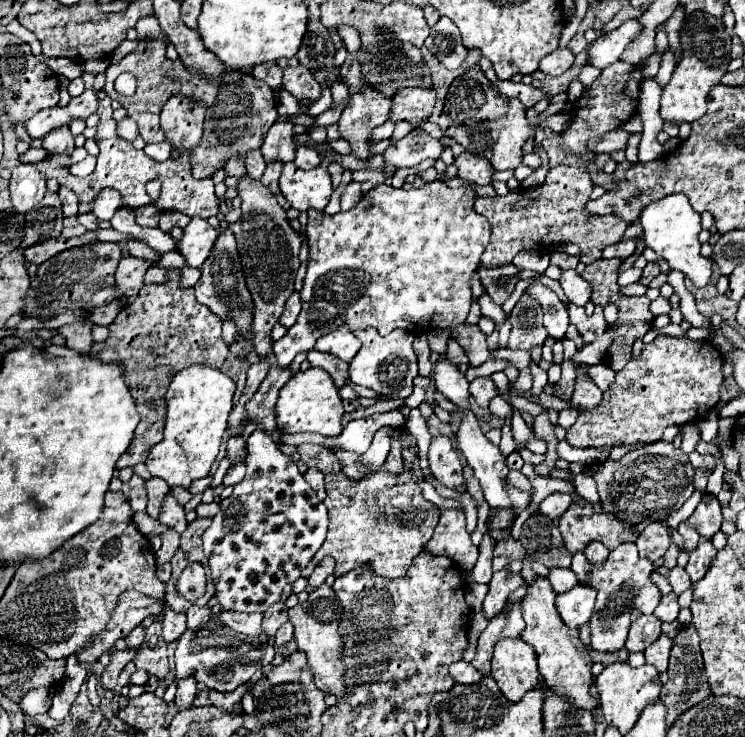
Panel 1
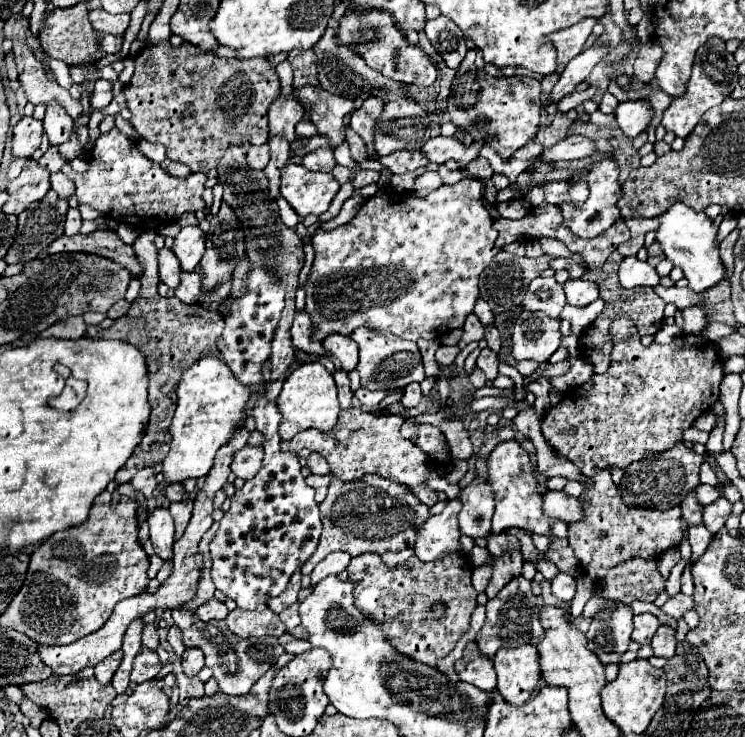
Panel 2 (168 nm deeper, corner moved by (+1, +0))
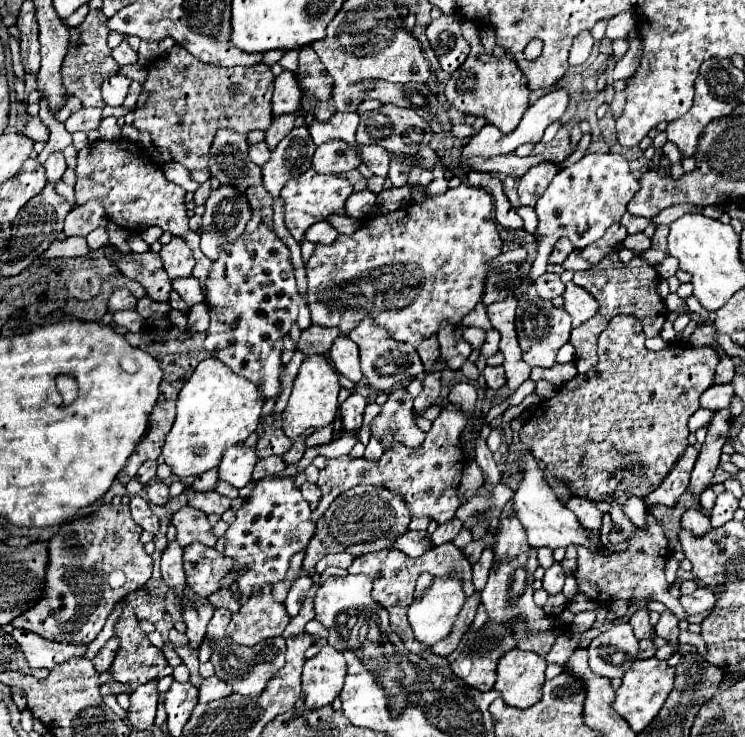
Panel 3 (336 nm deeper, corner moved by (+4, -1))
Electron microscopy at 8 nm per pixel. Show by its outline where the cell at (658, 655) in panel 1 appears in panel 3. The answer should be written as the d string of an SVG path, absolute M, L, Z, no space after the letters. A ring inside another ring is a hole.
M670 610L662 612L660 614L660 622L656 626L656 632L664 640L668 640L670 644L676 644L678 642L678 634L680 634L680 630L678 630L678 618Z

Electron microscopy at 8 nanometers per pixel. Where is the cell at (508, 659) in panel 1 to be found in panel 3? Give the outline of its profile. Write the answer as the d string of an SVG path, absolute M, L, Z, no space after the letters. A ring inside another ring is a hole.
M510 650L498 662L498 680L494 690L514 708L530 708L542 698L546 660L536 652Z

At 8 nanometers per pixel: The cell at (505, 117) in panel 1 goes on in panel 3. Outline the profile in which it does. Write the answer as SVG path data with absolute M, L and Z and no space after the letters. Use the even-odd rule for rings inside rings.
M463 22L461 29L471 50L468 60L448 80L446 98L456 110L468 112L474 116L484 116L488 120L488 124L492 124L492 126L500 128L500 132L508 134L520 124L520 120L528 108L530 90L526 86L524 74L508 54L504 54L502 58L496 58L494 54L486 54L484 46L480 42L479 28L474 22Z

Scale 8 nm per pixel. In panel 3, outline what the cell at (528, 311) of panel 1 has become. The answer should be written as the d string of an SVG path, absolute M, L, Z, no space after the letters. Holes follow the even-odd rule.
M524 296L518 302L516 310L516 332L518 342L524 352L524 362L528 362L532 368L552 368L556 364L558 350L568 342L572 330L572 320L562 308L554 308L554 304L544 302L538 296Z

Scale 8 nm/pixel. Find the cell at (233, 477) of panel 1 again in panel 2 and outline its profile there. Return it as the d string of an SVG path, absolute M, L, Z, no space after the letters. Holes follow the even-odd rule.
M243 447L241 451L235 453L233 463L231 463L231 471L237 477L247 481L255 475L255 471L259 471L261 459L263 459L263 449L261 447Z

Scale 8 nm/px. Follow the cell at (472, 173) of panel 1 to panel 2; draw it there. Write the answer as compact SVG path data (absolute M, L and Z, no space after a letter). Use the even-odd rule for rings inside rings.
M477 157L477 159L473 159L467 167L465 167L465 173L469 175L469 177L473 177L473 179L479 179L483 185L485 185L485 193L487 193L487 199L491 201L491 195L495 195L495 187L493 187L493 183L491 183L491 177L493 177L493 169L491 169L491 165L489 165L489 161L487 159L483 159L483 157Z

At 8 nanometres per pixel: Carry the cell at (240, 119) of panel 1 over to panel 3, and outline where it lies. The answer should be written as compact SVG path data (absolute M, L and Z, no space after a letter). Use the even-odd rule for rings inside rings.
M178 44L170 50L168 56L160 56L158 60L150 62L148 78L142 86L142 94L138 98L134 110L134 126L140 132L150 132L154 146L168 148L176 162L180 162L188 170L200 170L208 166L208 150L216 130L232 128L236 132L252 132L252 130L268 130L272 122L272 80L274 74L266 64L258 66L234 66L234 68L220 68L212 64L204 64L188 54Z

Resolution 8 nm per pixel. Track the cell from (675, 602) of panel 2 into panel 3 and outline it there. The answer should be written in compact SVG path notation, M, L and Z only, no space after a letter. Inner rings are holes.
M698 588L690 596L680 596L680 602L682 602L682 606L688 614L700 614L700 612L706 612L706 610L714 608L716 596L706 588Z

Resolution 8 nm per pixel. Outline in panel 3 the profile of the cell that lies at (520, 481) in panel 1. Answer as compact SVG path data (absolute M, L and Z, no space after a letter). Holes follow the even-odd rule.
M605 513L604 514L604 521L602 521L602 528L601 528L601 537L600 540L604 545L610 546L610 549L612 544L608 540L608 536L611 532L614 531L615 523L612 521L610 514Z

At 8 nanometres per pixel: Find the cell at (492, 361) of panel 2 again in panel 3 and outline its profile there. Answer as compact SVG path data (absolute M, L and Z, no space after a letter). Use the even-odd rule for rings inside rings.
M486 366L484 368L484 378L486 378L488 388L492 388L492 390L500 390L506 384L506 376L504 376L504 368L502 366L498 366L498 368Z

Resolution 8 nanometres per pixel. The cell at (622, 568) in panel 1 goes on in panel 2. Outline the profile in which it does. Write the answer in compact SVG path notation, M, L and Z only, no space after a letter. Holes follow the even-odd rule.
M615 603L613 609L599 609L587 631L587 649L605 665L619 663L631 641L633 617L631 607L625 603Z

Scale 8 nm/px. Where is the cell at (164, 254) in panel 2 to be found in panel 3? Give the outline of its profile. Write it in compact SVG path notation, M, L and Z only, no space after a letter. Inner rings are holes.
M194 276L176 278L176 280L172 280L172 284L174 284L174 290L180 294L180 298L182 298L188 306L194 306L194 304L204 302L202 286L200 286L200 282L198 282Z

